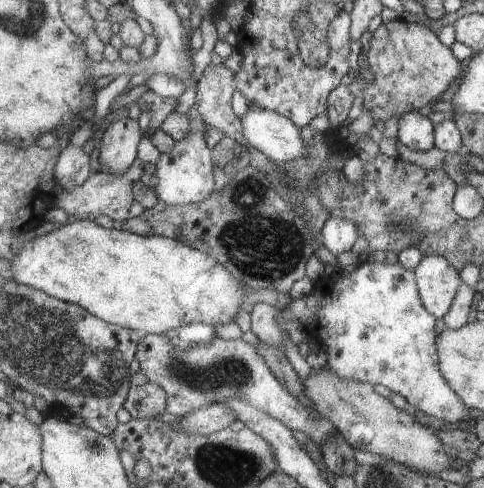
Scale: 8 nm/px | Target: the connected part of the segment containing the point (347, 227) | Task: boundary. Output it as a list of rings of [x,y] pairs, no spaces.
[[[329,218],[321,229],[321,237],[323,245],[335,256],[351,251],[351,247],[359,239],[359,229],[347,219]]]

